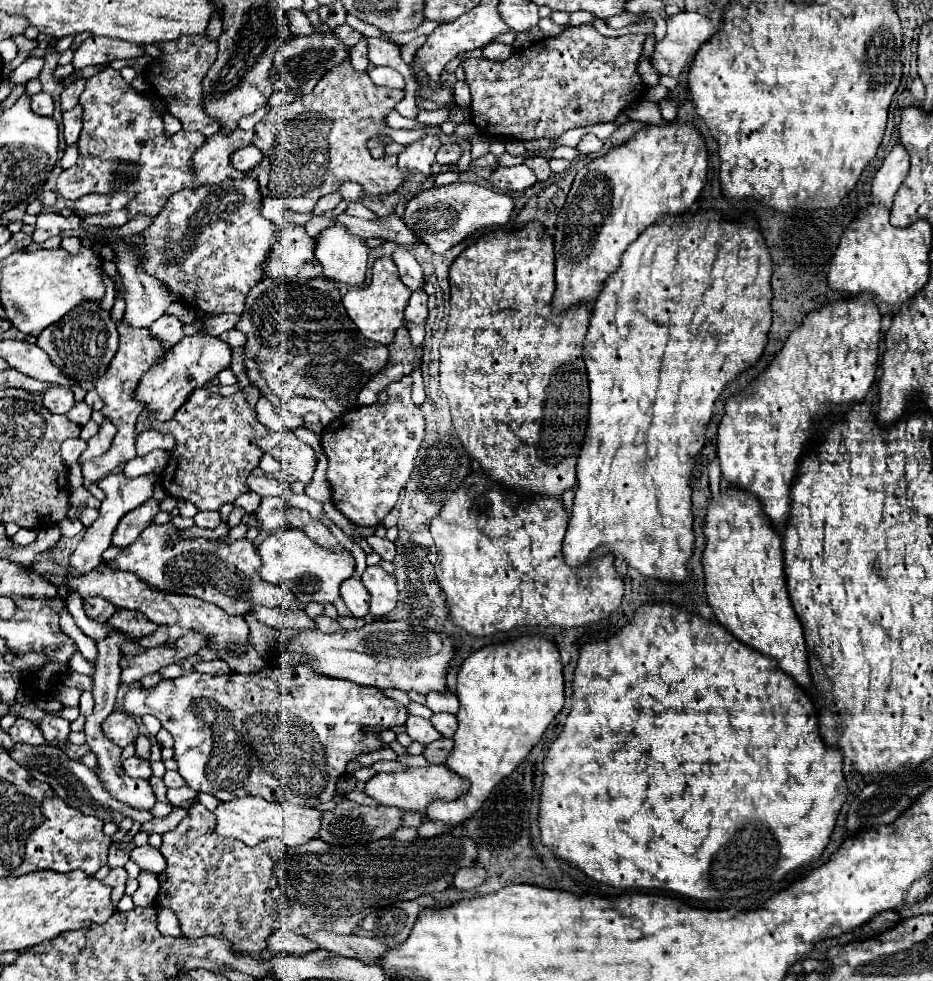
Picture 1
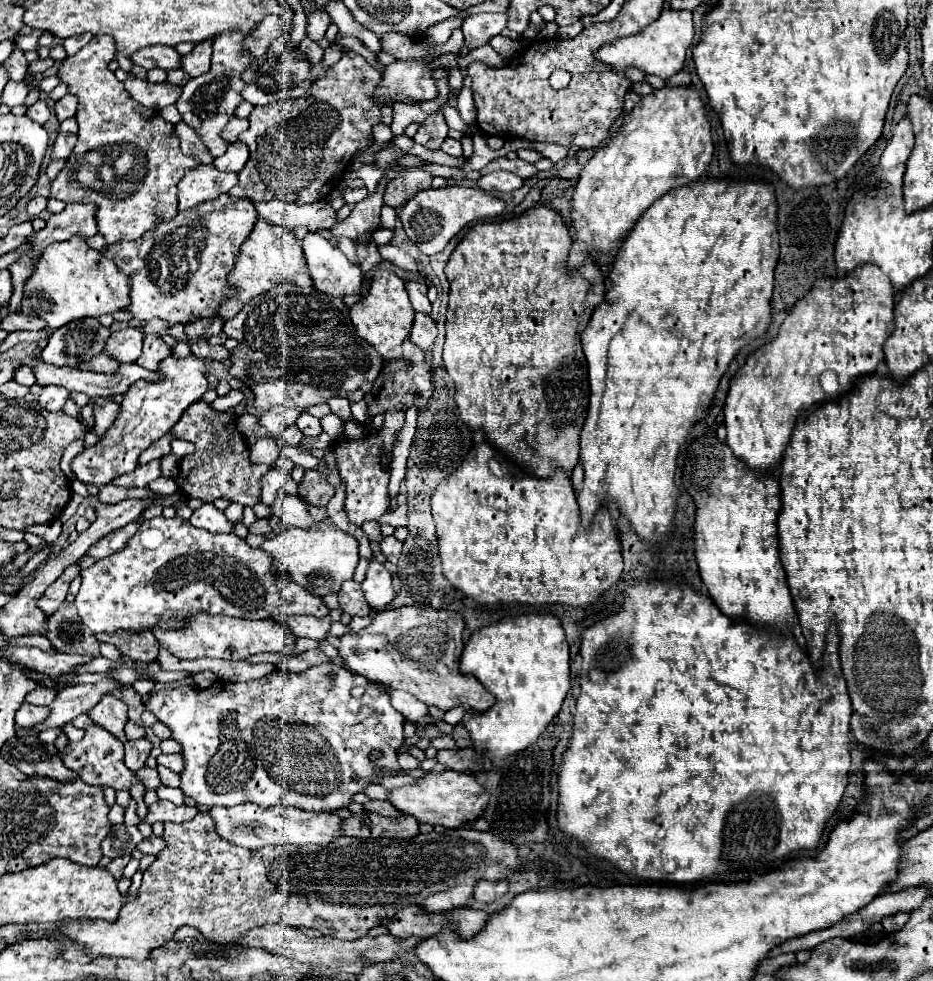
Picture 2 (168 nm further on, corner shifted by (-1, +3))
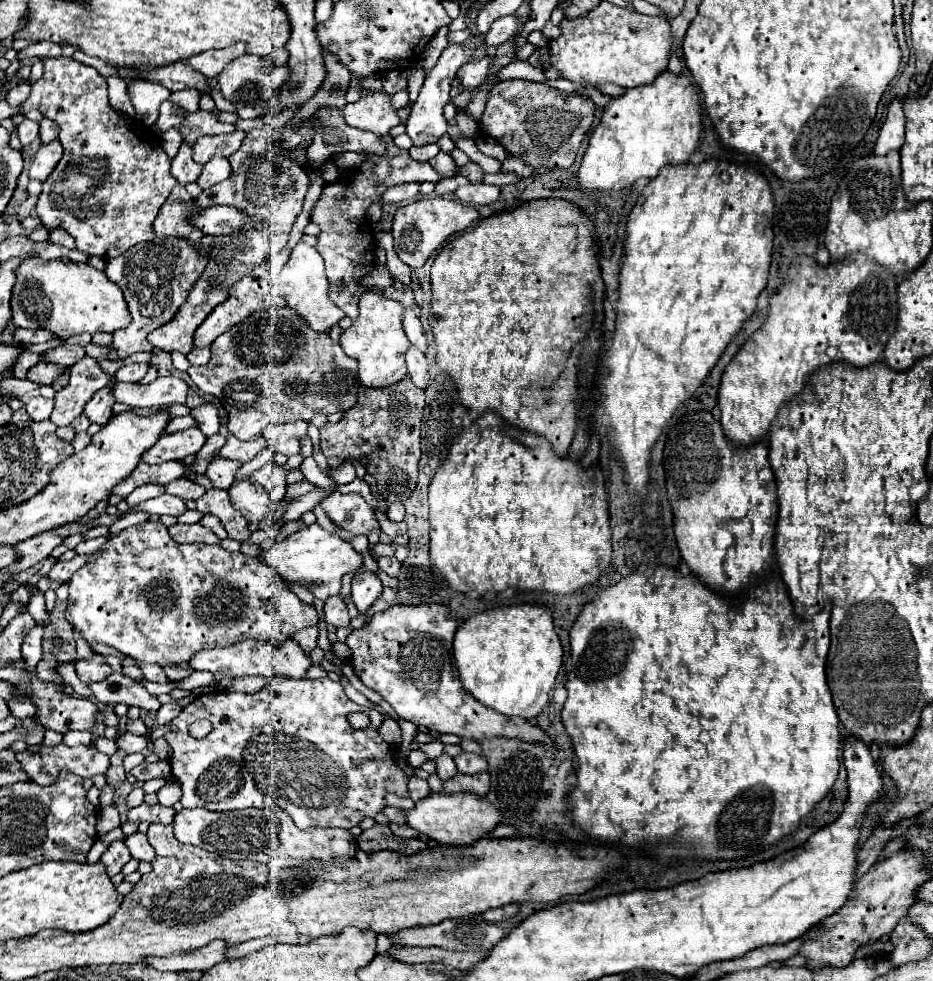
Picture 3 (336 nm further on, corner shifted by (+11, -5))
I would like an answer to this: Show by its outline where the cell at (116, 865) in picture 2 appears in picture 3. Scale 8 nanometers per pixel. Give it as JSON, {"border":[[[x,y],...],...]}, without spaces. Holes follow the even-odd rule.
{"border":[[[123,840],[111,842],[109,848],[107,848],[107,852],[101,856],[101,862],[107,866],[107,870],[109,870],[111,876],[119,874],[121,868],[123,868],[129,860],[131,860],[131,856],[129,856],[129,850],[127,850],[127,846],[125,846]]]}

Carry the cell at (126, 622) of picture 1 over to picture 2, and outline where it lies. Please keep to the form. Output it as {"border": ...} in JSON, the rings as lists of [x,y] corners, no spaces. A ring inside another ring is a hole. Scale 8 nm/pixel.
{"border":[[[117,630],[111,634],[99,634],[97,640],[111,642],[121,650],[121,654],[125,654],[133,660],[143,660],[143,662],[155,660],[157,652],[159,652],[159,644],[151,630],[141,630],[141,632]]]}

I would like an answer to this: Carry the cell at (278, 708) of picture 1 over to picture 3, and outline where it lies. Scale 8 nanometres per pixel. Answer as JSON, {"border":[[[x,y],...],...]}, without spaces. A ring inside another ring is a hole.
{"border":[[[273,678],[259,692],[209,692],[195,698],[181,714],[173,720],[175,730],[165,734],[173,754],[171,768],[179,782],[183,796],[183,808],[205,808],[213,812],[239,810],[239,808],[283,808],[289,812],[299,828],[343,828],[351,830],[363,818],[373,818],[383,812],[387,802],[385,794],[393,792],[397,796],[409,796],[409,778],[397,766],[391,746],[379,736],[379,728],[385,716],[379,710],[359,706],[351,702],[343,686],[331,678],[319,680],[289,680]],[[363,712],[369,716],[371,724],[363,730],[351,728],[347,714]],[[195,720],[209,720],[213,732],[203,740],[189,736],[189,724]]]}

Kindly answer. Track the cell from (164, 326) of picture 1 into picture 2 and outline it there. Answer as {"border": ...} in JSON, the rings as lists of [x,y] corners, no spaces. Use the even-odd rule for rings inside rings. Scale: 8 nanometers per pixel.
{"border":[[[145,334],[145,340],[143,340],[143,352],[141,356],[137,358],[137,364],[147,368],[147,370],[157,370],[159,362],[169,356],[171,348],[163,342],[163,338],[159,334]]]}

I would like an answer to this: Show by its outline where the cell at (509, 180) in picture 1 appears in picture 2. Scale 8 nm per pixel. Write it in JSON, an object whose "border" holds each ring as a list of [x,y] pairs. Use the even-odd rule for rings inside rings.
{"border":[[[497,170],[497,172],[489,172],[485,176],[481,176],[477,180],[479,188],[485,190],[485,192],[511,192],[511,190],[517,190],[523,186],[523,178],[513,174],[513,172],[507,172],[507,170]]]}

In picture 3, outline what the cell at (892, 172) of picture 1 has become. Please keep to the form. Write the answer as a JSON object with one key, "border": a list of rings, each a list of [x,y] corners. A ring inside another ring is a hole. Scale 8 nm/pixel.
{"border":[[[903,96],[893,98],[893,102],[889,104],[889,112],[887,118],[879,130],[877,136],[877,144],[875,144],[875,154],[887,154],[889,150],[899,150],[905,142],[903,138],[903,128],[905,128],[905,114],[901,108]]]}

